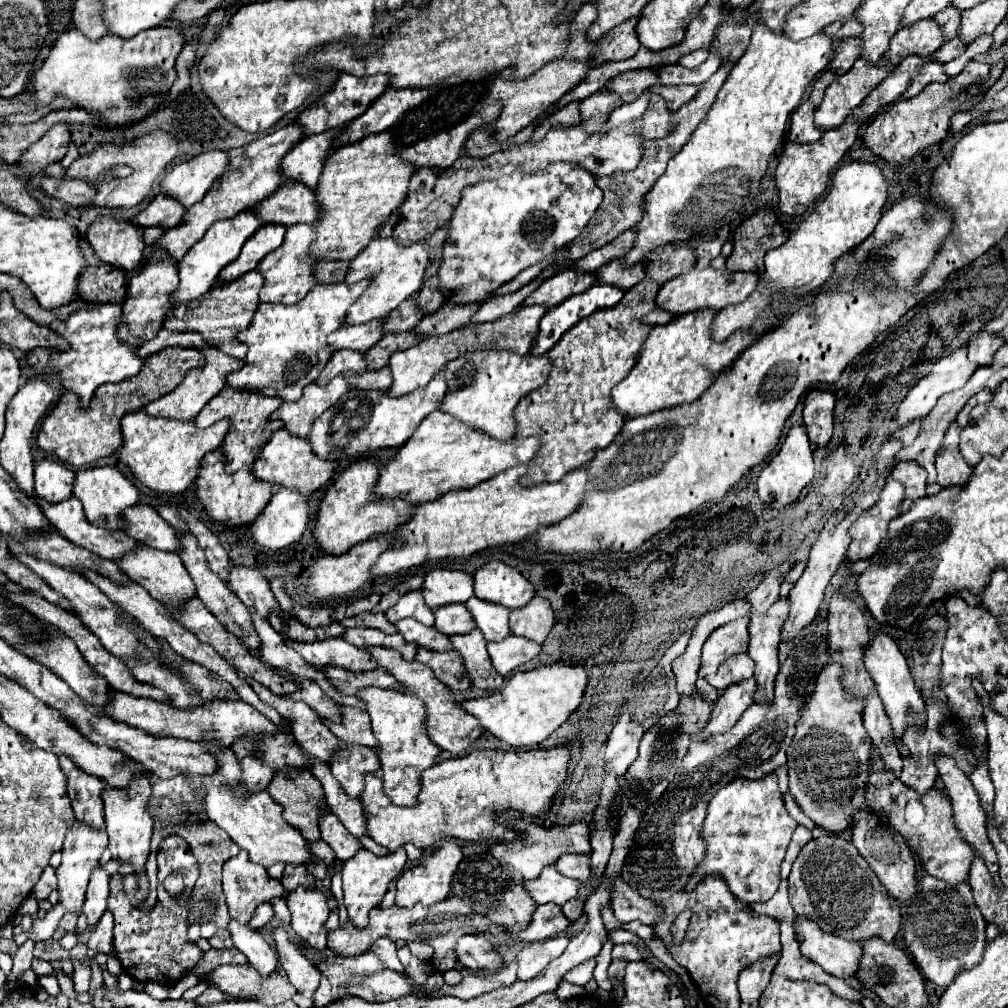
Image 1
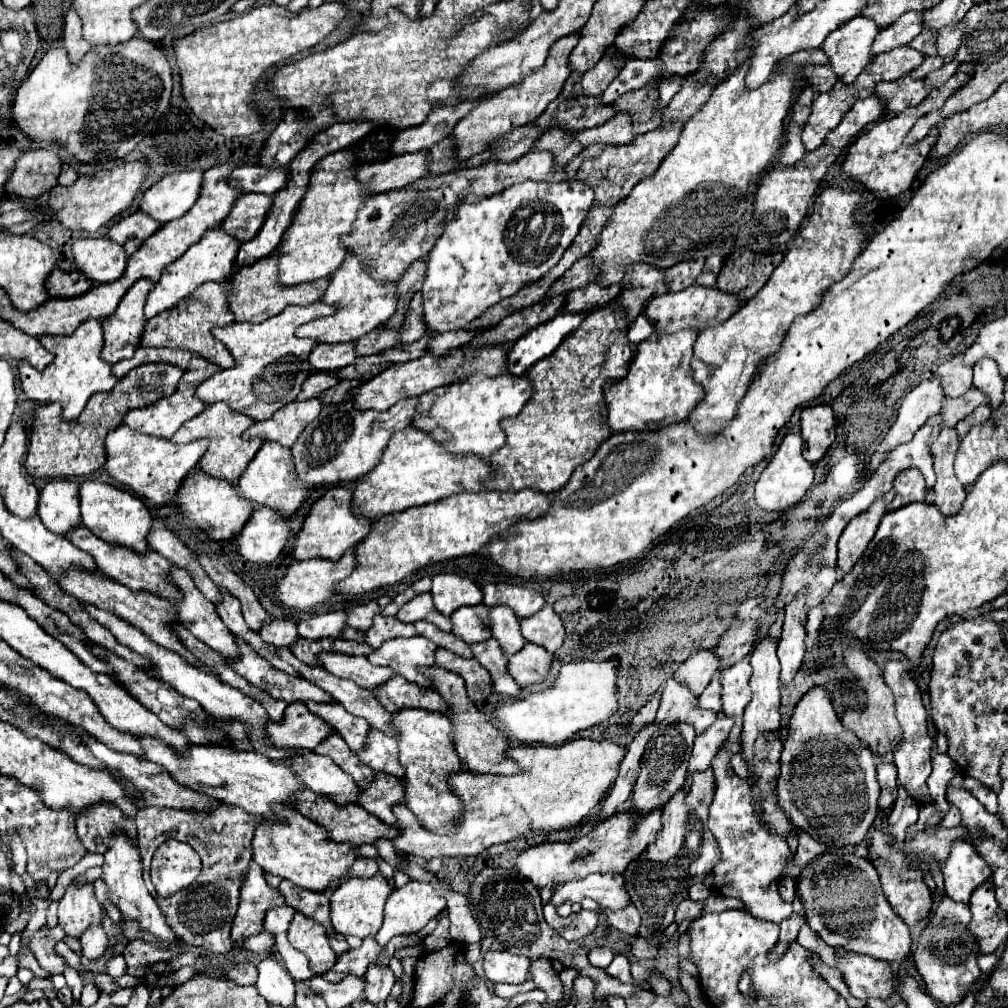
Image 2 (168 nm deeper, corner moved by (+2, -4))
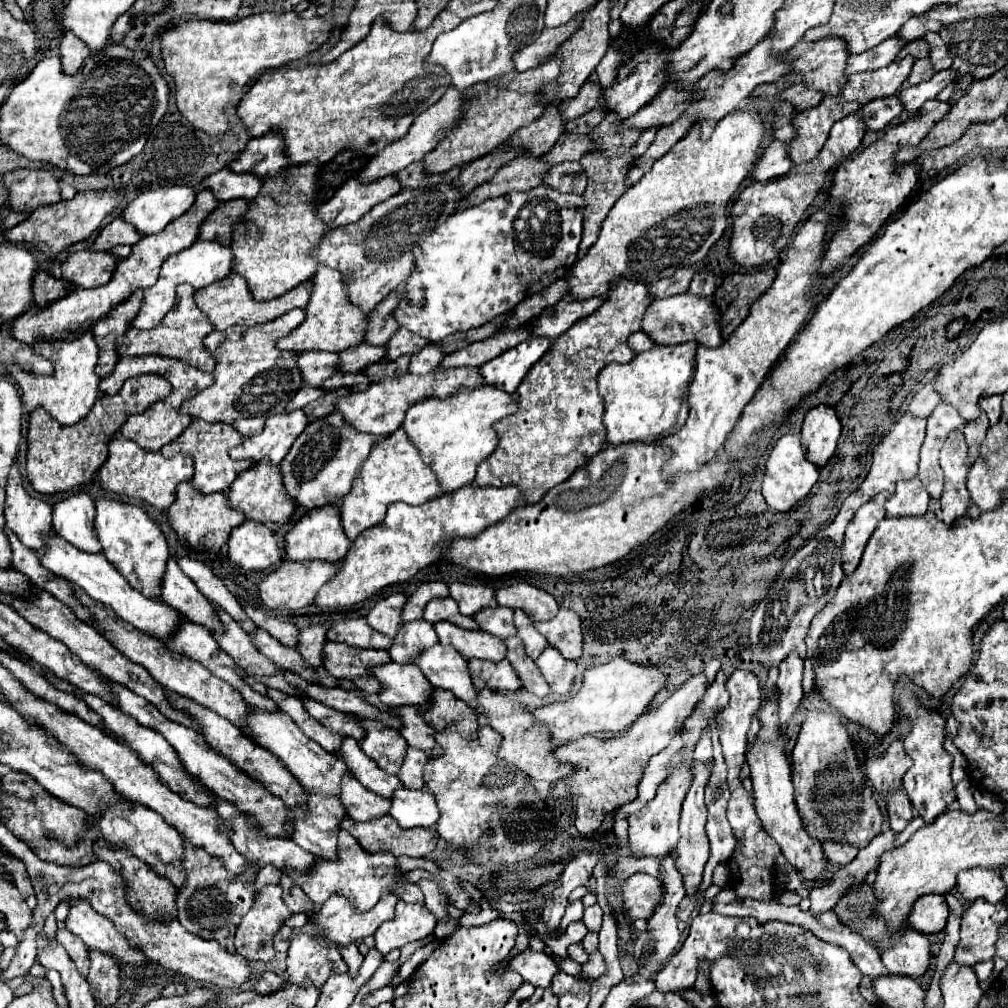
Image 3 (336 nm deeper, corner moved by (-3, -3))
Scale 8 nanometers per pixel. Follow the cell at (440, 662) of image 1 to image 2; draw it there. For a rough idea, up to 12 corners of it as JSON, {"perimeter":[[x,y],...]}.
{"perimeter":[[449,650],[435,652],[435,666],[465,680],[467,696],[483,702],[493,690],[487,670]]}

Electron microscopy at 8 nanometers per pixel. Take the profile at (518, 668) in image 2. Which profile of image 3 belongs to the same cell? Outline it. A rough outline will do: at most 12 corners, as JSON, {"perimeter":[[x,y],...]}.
{"perimeter":[[546,647],[536,665],[554,693],[568,695],[576,661]]}

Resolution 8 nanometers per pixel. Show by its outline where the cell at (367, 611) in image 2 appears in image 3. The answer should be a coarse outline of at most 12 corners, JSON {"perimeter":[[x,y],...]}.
{"perimeter":[[394,593],[368,613],[372,629],[394,637],[406,595]]}

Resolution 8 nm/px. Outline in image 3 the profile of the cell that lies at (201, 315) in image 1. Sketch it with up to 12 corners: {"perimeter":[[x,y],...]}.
{"perimeter":[[178,287],[172,311],[154,329],[130,327],[120,357],[162,355],[204,373],[214,359],[202,345],[214,327]]}

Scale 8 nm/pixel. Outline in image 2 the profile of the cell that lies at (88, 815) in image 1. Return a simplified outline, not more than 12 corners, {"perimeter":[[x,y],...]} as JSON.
{"perimeter":[[111,802],[75,816],[87,852],[105,854],[113,828],[137,840],[135,820]]}

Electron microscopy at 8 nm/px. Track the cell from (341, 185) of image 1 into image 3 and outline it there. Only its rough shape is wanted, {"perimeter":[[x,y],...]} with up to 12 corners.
{"perimeter":[[318,163],[266,177],[234,227],[232,273],[256,301],[310,279],[330,227]]}

